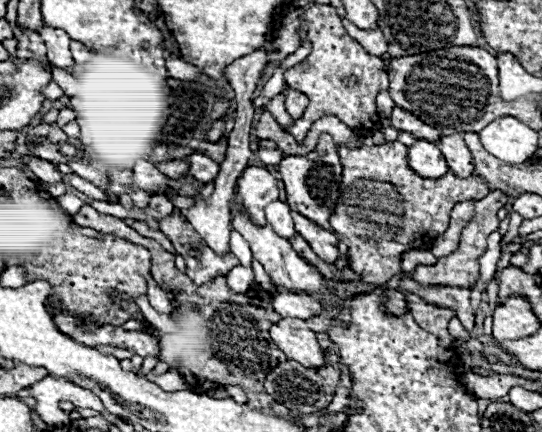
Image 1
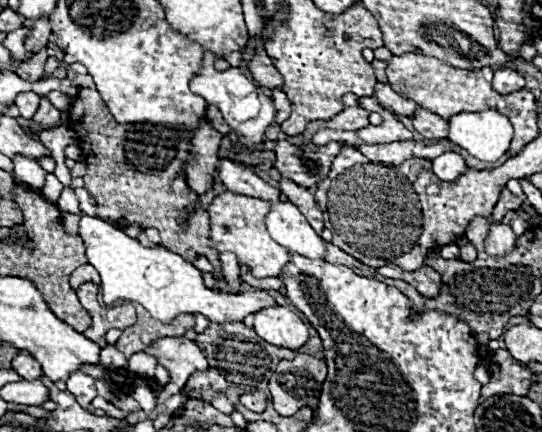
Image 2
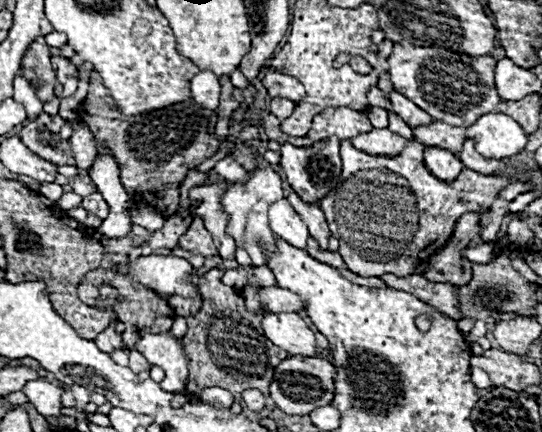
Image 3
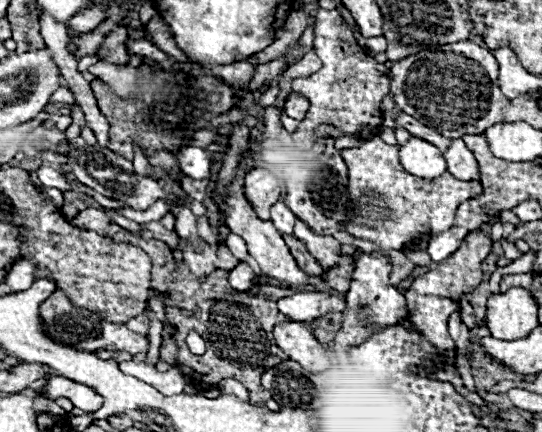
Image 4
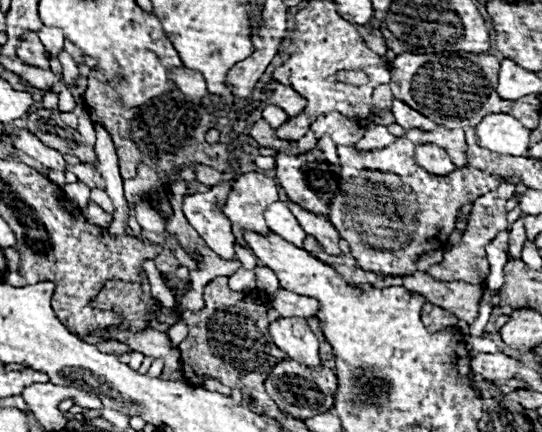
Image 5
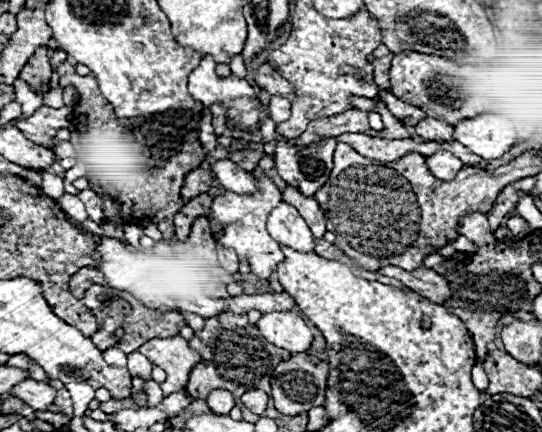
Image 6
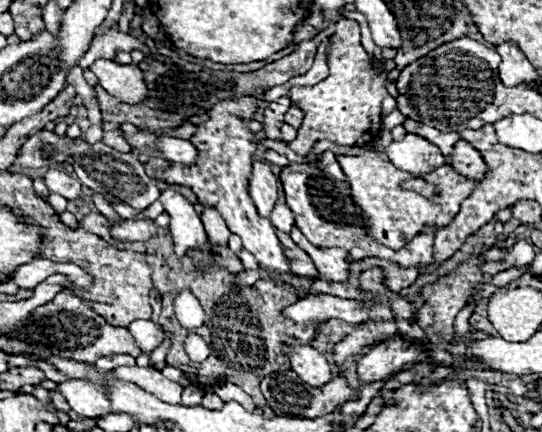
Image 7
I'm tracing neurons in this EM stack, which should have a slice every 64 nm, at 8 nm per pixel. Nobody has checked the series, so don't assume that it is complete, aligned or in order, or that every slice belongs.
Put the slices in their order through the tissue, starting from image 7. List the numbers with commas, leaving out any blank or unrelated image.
7, 4, 1, 5, 3, 6, 2

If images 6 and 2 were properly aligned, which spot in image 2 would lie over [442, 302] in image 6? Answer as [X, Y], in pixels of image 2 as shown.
[442, 302]

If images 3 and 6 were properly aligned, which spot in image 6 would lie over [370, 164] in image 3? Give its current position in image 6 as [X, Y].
[365, 163]

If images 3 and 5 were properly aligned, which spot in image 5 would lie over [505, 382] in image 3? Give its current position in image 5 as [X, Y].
[510, 388]

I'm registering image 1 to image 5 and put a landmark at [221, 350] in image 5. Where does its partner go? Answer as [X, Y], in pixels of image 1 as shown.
[222, 356]

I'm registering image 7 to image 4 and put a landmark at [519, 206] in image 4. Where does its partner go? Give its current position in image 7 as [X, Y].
[520, 200]

